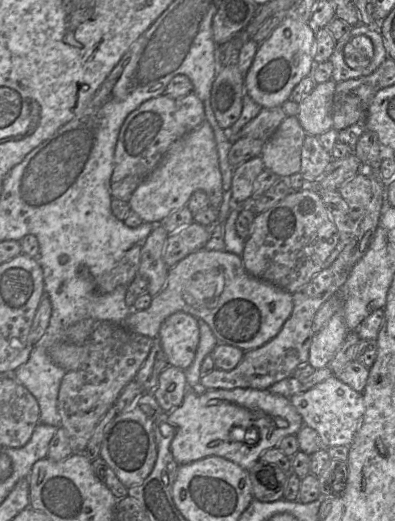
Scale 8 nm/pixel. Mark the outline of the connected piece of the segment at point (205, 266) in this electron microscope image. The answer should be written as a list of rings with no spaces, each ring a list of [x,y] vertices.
[[[203,248],[170,268],[165,287],[153,297],[150,306],[145,310],[133,309],[123,325],[155,339],[164,320],[182,311],[205,321],[218,343],[249,351],[273,339],[292,309],[292,294],[250,275],[243,265],[242,257],[225,250]]]

